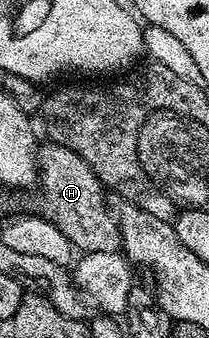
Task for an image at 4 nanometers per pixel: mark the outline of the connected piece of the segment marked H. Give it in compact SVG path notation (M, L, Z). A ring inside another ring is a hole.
M54 143L46 144L40 144L37 149L37 185L38 188L43 188L43 197L47 200L46 216L80 254L97 251L120 252L119 225L111 211L105 186L93 171L93 167L89 167L89 163L85 163L85 159L77 155L77 151L69 151L69 147L61 147Z

